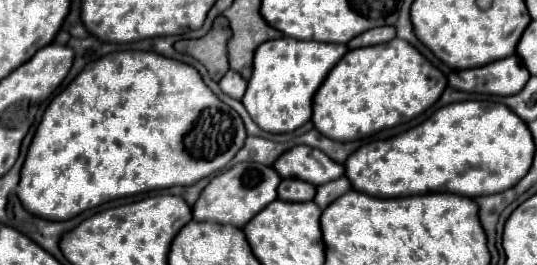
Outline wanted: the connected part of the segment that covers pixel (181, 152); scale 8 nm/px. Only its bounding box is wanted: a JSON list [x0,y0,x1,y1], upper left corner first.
[17,50,247,222]

